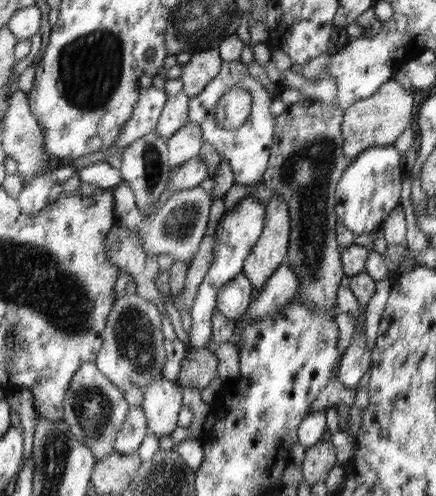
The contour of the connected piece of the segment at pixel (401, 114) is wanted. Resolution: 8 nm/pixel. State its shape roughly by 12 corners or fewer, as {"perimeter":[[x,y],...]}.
{"perimeter":[[389,80],[342,122],[343,153],[390,146],[411,125],[415,99]]}

